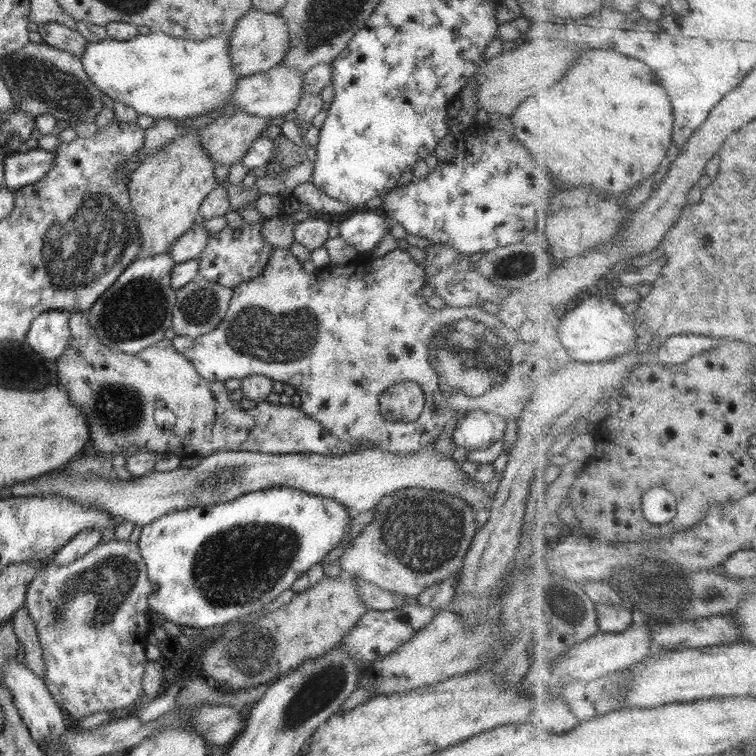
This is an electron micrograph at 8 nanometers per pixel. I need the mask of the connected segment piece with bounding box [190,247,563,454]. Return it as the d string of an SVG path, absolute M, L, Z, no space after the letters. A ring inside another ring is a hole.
M276 247L260 276L233 288L234 296L232 296L228 313L220 321L220 324L217 324L212 332L194 339L190 361L200 377L208 381L223 382L230 379L242 380L248 376L265 375L273 382L279 381L284 385L293 386L297 392L296 402L308 416L317 420L322 428L325 428L336 438L344 442L351 442L351 444L361 444L364 449L387 450L401 454L420 452L421 448L437 440L448 420L452 420L454 416L463 417L475 410L483 410L507 420L516 420L527 405L531 395L536 392L537 382L544 381L544 385L546 385L546 381L558 372L558 367L563 364L563 361L559 362L557 359L553 360L553 358L546 358L546 356L544 358L532 356L535 334L531 334L529 338L523 341L520 330L508 328L496 318L496 315L488 314L479 305L465 308L447 307L441 310L430 308L427 304L427 298L420 295L420 290L425 284L423 266L419 265L406 250L401 250L398 247L385 256L372 258L372 260L368 260L359 254L347 266L329 266L318 270L313 275L304 272L302 264L289 249ZM406 381L416 382L420 385L426 397L425 407L421 415L412 422L388 420L379 410L380 395L386 392L386 389Z

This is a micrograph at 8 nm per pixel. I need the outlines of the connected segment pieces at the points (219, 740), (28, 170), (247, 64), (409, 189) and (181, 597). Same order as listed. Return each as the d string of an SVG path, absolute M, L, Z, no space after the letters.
M200 705L194 720L194 729L213 745L228 746L244 730L240 706Z
M30 146L13 152L3 160L6 187L17 190L41 181L53 167L55 152Z
M250 9L231 31L229 39L229 57L232 70L241 79L258 72L266 72L281 63L289 49L288 24L285 18L276 12L262 12Z
M490 130L488 138L484 140L478 140L476 136L468 136L466 140L460 140L458 142L458 154L453 160L448 163L438 163L438 166L432 173L422 179L411 181L406 185L402 185L397 189L393 188L390 192L384 194L381 198L382 206L384 207L384 215L389 216L394 222L399 222L405 228L408 234L417 235L422 238L427 238L432 244L442 244L442 246L448 246L454 248L456 252L464 254L464 256L470 256L476 253L488 253L494 251L499 247L506 247L518 242L527 241L532 238L537 239L538 225L543 225L543 232L547 232L547 224L549 223L549 216L551 214L551 196L555 191L555 174L547 165L547 160L544 159L544 164L536 164L536 158L530 156L530 152L526 150L523 144L520 144L517 139L508 135L502 130Z
M270 487L256 492L249 492L228 502L188 508L162 516L160 519L142 526L141 535L137 542L151 582L151 593L148 595L148 604L151 611L158 612L158 614L161 614L166 620L174 622L174 624L201 630L208 629L210 626L223 626L223 624L254 612L259 613L262 606L276 600L284 590L291 588L299 576L308 572L316 564L320 564L327 553L339 546L344 537L347 536L347 532L350 531L353 515L353 511L340 504L337 500L308 494L308 492L295 488Z

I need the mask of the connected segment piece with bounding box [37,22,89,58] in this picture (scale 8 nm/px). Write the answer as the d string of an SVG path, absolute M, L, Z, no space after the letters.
M59 22L40 24L37 32L48 46L58 48L78 58L84 54L86 45L89 43L80 32L70 30Z

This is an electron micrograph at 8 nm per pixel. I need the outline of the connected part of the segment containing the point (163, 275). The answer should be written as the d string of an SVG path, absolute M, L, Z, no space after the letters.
M166 253L138 258L91 306L86 318L105 345L136 354L164 338L164 332L172 326L172 309L176 305L177 290L171 285L174 266L174 260Z

